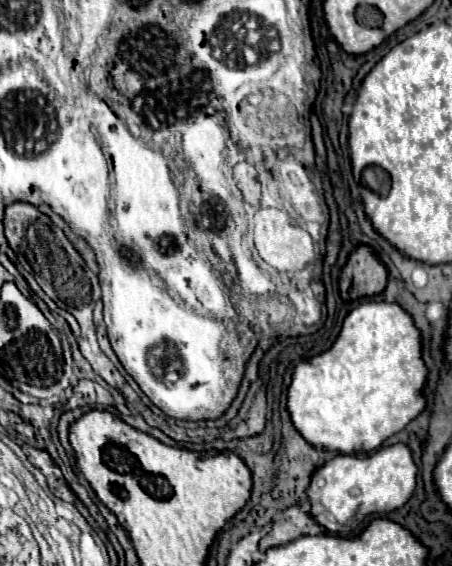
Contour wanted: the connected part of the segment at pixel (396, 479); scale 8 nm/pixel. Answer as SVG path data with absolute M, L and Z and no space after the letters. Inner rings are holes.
M394 444L368 456L336 456L312 474L306 490L310 516L330 534L350 536L358 532L368 514L386 514L408 502L416 488L416 464L408 446Z

